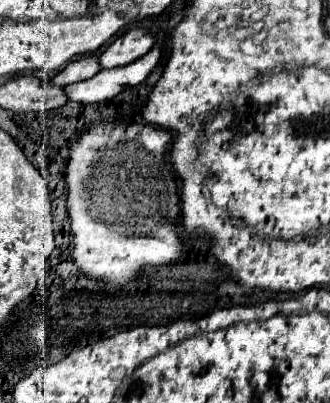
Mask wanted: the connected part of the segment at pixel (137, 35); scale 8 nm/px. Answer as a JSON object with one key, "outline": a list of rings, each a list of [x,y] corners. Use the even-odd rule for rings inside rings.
{"outline":[[[134,28],[118,36],[98,58],[100,68],[118,68],[130,64],[134,58],[146,54],[154,44],[154,36],[144,28]]]}

